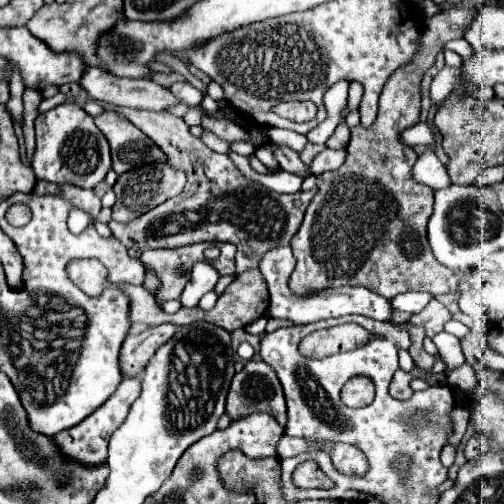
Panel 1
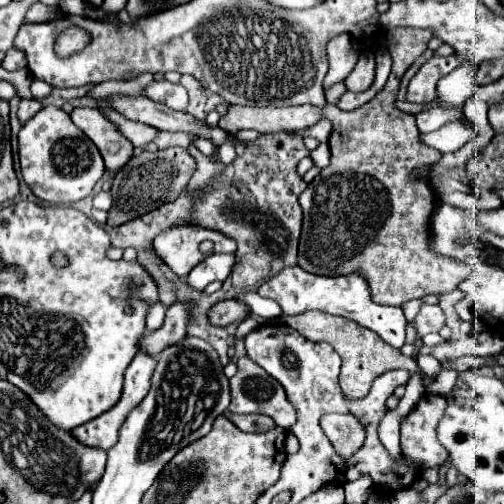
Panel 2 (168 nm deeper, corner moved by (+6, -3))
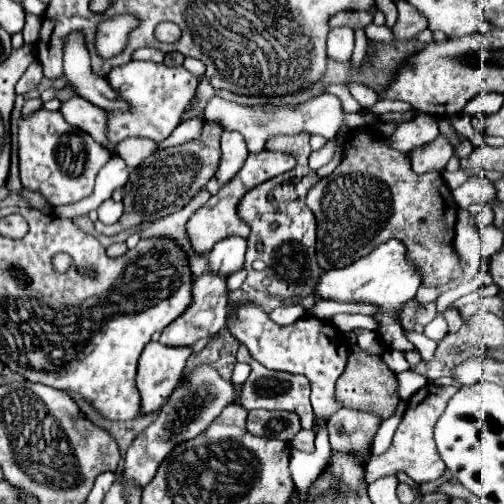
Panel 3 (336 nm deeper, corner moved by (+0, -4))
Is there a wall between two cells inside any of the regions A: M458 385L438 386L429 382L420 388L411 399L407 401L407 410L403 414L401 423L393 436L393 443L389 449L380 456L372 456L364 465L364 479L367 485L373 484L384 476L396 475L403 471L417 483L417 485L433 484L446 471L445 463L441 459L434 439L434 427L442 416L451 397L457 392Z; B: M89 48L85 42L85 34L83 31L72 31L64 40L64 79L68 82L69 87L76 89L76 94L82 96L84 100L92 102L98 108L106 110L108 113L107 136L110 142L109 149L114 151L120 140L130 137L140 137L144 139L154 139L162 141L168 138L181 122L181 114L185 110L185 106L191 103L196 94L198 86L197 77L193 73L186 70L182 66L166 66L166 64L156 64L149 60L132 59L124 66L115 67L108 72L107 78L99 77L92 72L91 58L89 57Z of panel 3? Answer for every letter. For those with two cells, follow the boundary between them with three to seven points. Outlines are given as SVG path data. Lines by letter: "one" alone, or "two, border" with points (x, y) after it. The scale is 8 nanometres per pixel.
A: one
B: two, border (106, 79), (128, 107), (127, 109), (113, 110), (108, 113)

